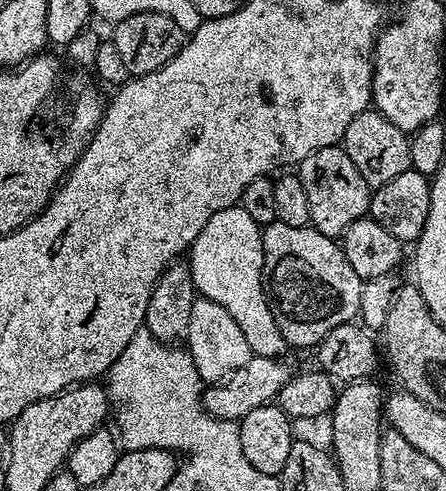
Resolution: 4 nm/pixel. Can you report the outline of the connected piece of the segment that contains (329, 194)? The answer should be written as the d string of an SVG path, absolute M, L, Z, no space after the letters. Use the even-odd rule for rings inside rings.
M341 144L312 151L308 159L298 162L296 176L300 183L304 183L304 192L308 194L310 225L324 235L335 239L341 238L346 229L352 227L352 223L369 214L372 186L366 182L364 175L360 175L360 171L356 171L356 163L348 159Z

